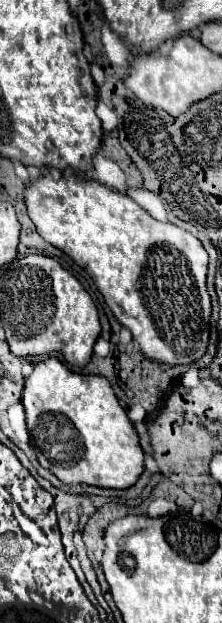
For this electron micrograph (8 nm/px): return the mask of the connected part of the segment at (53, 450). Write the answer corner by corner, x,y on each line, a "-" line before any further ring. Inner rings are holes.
49,357
33,365
33,373
25,379
23,407
27,413
27,427
31,443
37,449
39,463
49,469
63,483
85,483
105,489
129,489
143,473
143,449
139,445
137,431
129,421
125,409
119,405
107,377
81,375
67,369
59,359

